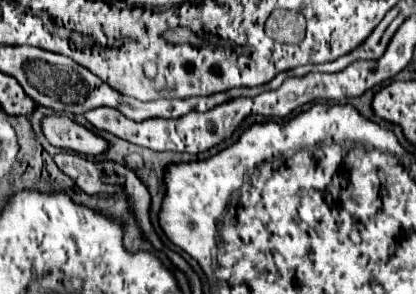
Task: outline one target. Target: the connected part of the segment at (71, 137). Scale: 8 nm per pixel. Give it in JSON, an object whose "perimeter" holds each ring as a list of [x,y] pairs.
{"perimeter":[[[64,114],[44,116],[40,126],[42,126],[42,132],[44,132],[46,140],[52,146],[68,148],[68,150],[74,150],[76,154],[96,156],[96,154],[100,154],[108,148],[106,140],[102,140],[100,136],[94,136],[88,128],[70,120]]]}

